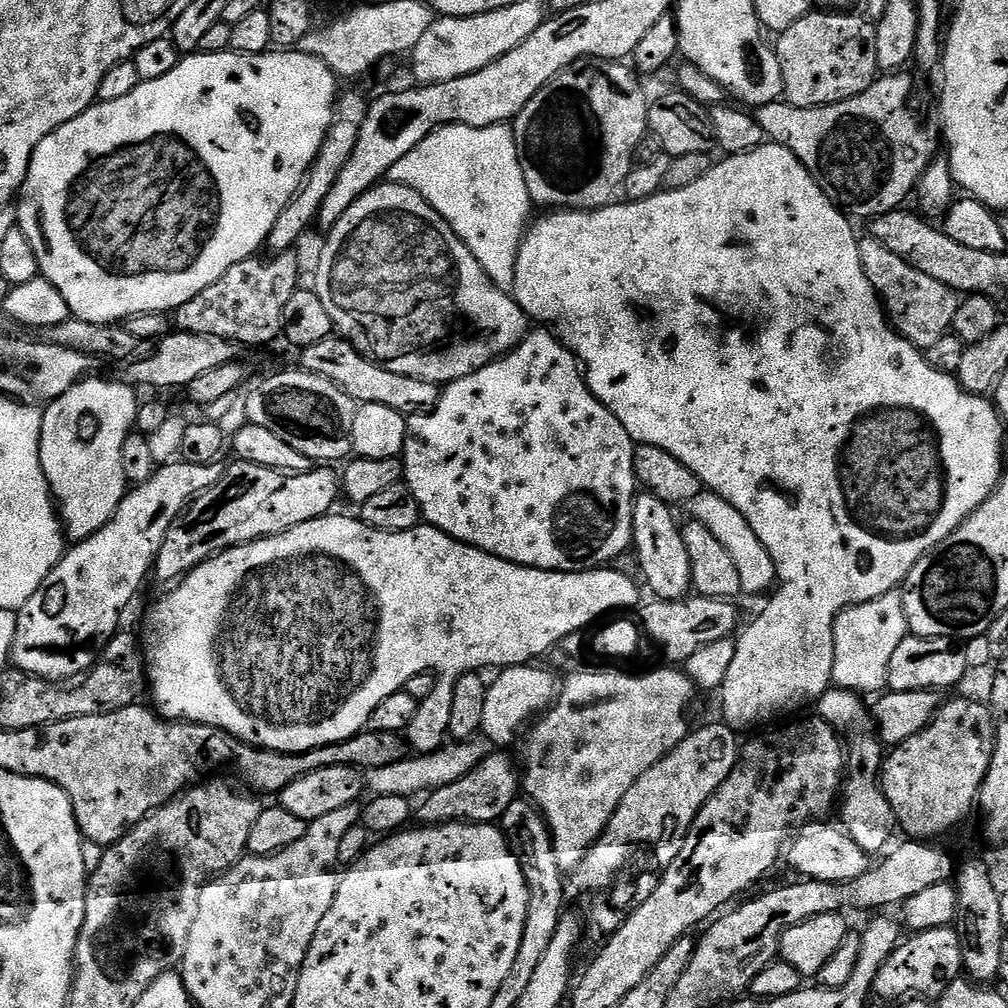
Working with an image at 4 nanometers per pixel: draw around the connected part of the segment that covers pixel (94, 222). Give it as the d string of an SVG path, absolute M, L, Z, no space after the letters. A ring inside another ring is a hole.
M269 50L247 56L241 52L202 52L188 54L181 59L170 74L162 74L157 80L146 80L126 98L114 102L93 103L81 116L55 128L32 151L32 161L24 184L18 193L18 227L26 234L34 254L38 258L40 275L58 286L62 298L66 298L69 313L77 320L91 324L114 324L127 321L130 316L143 312L171 313L190 298L202 294L206 286L218 282L230 266L243 260L251 260L259 248L268 243L270 230L278 222L278 214L286 210L290 198L304 182L312 164L322 150L322 142L336 116L338 99L337 76L318 58L299 50Z

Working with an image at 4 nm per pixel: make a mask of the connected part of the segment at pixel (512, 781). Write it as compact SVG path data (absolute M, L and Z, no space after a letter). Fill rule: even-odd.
M489 753L476 768L458 778L456 782L433 788L423 797L420 808L415 809L414 816L421 825L435 826L453 822L470 824L491 824L499 821L502 814L518 798L520 792L520 772L511 758L506 754Z

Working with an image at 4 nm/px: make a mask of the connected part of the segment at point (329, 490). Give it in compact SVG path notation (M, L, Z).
M236 460L229 468L220 473L218 482L210 486L202 495L197 496L176 517L176 521L166 530L166 538L162 542L160 552L156 556L154 576L160 580L179 581L191 568L218 552L228 548L237 548L240 544L248 544L251 540L261 540L287 528L298 526L302 522L314 522L319 516L327 516L333 511L336 499L342 496L342 480L339 475L331 472L331 467L314 466L309 472L279 472L266 466L258 466L254 462Z

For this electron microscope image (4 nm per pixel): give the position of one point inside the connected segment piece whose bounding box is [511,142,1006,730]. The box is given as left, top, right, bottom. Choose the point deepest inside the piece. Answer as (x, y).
(730, 323)

